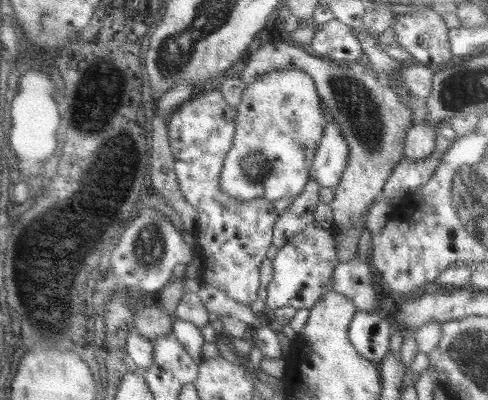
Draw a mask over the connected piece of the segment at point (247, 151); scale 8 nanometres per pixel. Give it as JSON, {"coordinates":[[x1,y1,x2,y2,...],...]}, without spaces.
{"coordinates":[[294,68,272,70,259,74,244,88,237,108,235,134,222,169,218,172,219,188,233,199,262,199,276,201,282,197,297,197,308,183,312,162,316,155,324,128,330,120,323,114,321,98,315,81,304,71]]}

